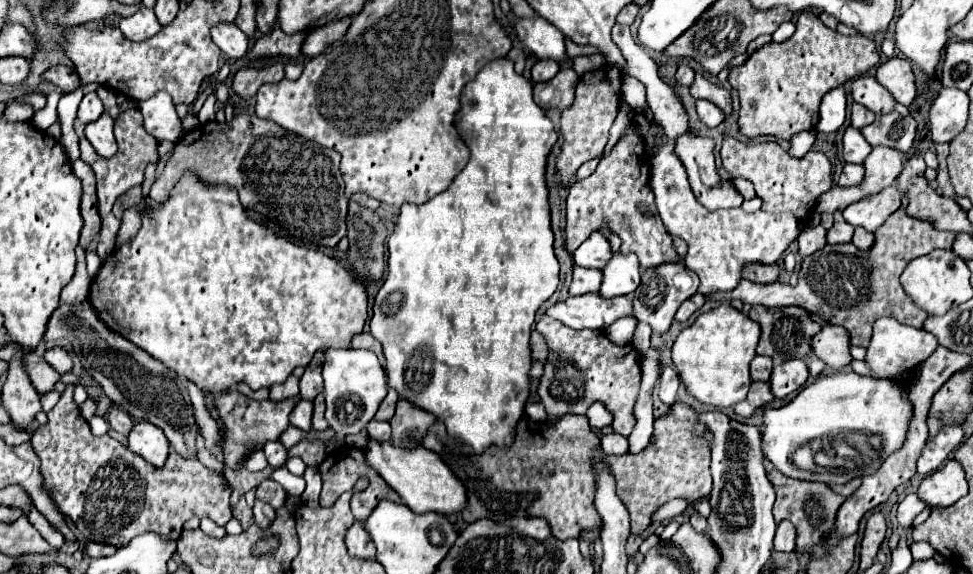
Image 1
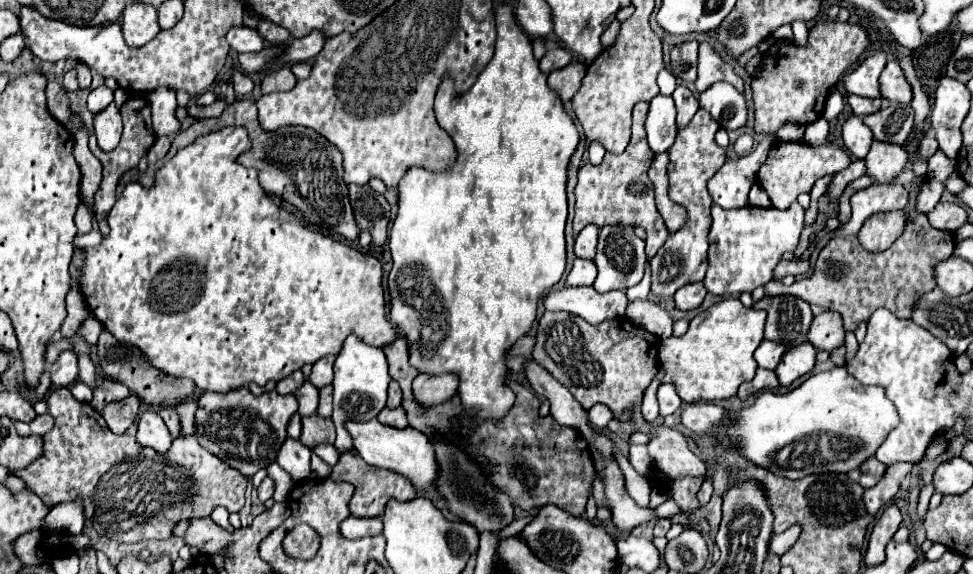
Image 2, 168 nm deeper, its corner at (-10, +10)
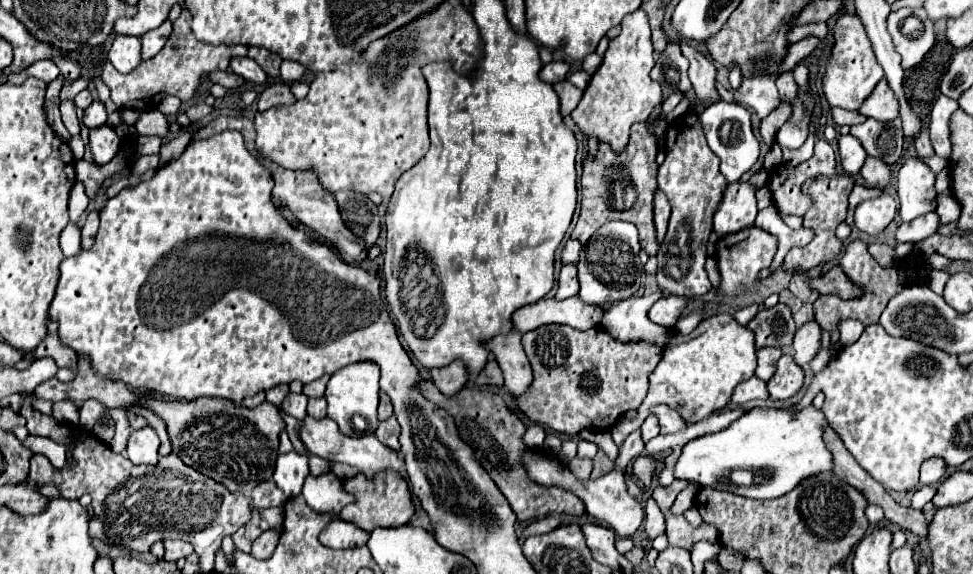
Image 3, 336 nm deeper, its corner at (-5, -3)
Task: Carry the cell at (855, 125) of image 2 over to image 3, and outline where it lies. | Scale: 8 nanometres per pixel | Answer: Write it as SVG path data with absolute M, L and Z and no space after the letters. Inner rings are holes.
M851 134L847 136L839 136L839 156L841 156L841 166L849 176L859 174L867 152L863 150L861 142L857 142Z

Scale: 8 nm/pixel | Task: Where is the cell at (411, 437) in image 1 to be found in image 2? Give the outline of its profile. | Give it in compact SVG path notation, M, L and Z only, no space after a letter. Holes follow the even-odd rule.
M420 373L416 381L412 383L414 395L424 405L438 405L448 401L458 391L458 375L454 373L442 373L442 375L430 375Z

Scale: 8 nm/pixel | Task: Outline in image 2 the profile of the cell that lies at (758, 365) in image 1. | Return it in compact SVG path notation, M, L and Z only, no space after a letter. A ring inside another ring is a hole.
M762 341L760 347L754 353L754 359L756 359L758 367L762 367L762 369L776 369L776 365L780 363L784 351L786 351L786 347L782 343Z

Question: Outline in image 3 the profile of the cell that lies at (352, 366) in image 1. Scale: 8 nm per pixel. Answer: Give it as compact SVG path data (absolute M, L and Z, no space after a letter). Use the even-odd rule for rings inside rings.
M355 362L337 370L325 390L327 418L335 420L347 436L367 436L377 430L379 406L379 366L375 362Z

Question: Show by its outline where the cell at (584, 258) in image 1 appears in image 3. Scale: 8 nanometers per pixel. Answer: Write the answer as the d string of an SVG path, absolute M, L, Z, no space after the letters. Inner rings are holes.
M569 240L563 248L561 262L563 264L577 264L579 262L579 252L581 252L581 242L579 240Z

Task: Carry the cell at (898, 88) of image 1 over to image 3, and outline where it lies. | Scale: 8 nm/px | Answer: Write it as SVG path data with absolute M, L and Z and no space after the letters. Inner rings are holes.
M885 78L875 86L875 90L869 94L867 102L863 102L859 112L879 122L891 122L899 116L899 102L895 94L891 94L891 88L887 86Z

